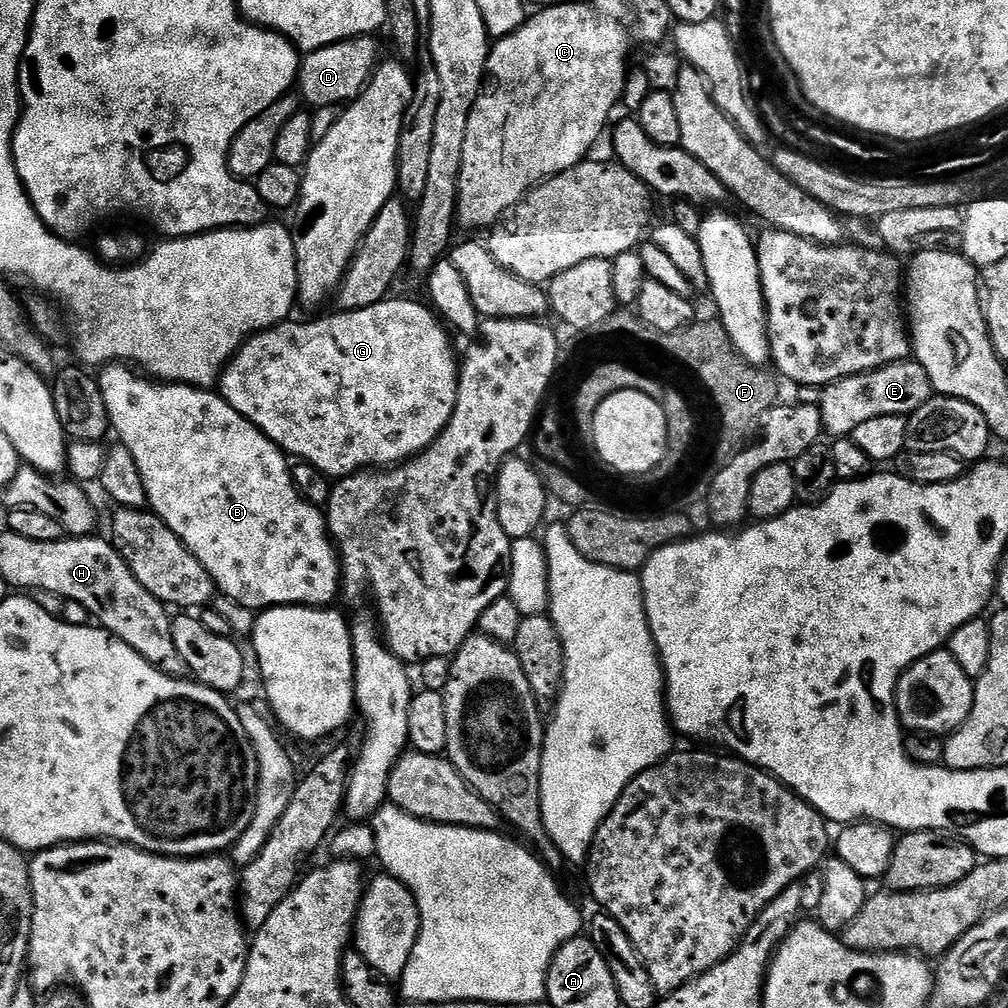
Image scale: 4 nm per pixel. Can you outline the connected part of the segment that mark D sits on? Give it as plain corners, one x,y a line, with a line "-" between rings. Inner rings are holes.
375,35
356,36
352,40
343,40
337,44
326,46
322,50
314,50
307,53
303,57
300,66
300,78
298,81
299,99
303,103
305,100
306,103
312,104
311,107
313,109
330,107
332,105
344,106
355,100
367,88
373,72
376,71
378,65
381,63
382,55
380,56
380,48
376,45
376,39

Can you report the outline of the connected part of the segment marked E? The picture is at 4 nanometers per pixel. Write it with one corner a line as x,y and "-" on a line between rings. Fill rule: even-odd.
915,358
899,360
873,372
863,372
836,380
827,385
819,396
818,407
824,423
824,432
832,438
851,437
852,432
858,430
858,426
862,426
862,422
867,422
870,418
883,418
886,414
907,418
922,406
926,406
926,402
934,399
930,378

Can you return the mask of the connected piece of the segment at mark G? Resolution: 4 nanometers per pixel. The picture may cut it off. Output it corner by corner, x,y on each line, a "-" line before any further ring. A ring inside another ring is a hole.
379,300
374,306
356,308
352,312
336,310
333,316
324,316
321,320
312,320
309,324
292,324
285,322
266,328
256,335
248,337
244,345
228,362
223,375
218,381
218,391
238,414
242,414
258,430
273,440
289,457
305,464
318,466
330,478
353,476
361,470
384,470
389,466
402,464
420,453
427,451
433,442
446,430
454,408
458,402
460,385
460,364
456,352
452,349
452,340
448,337
449,329
442,323
441,317
427,303
419,304
416,300

